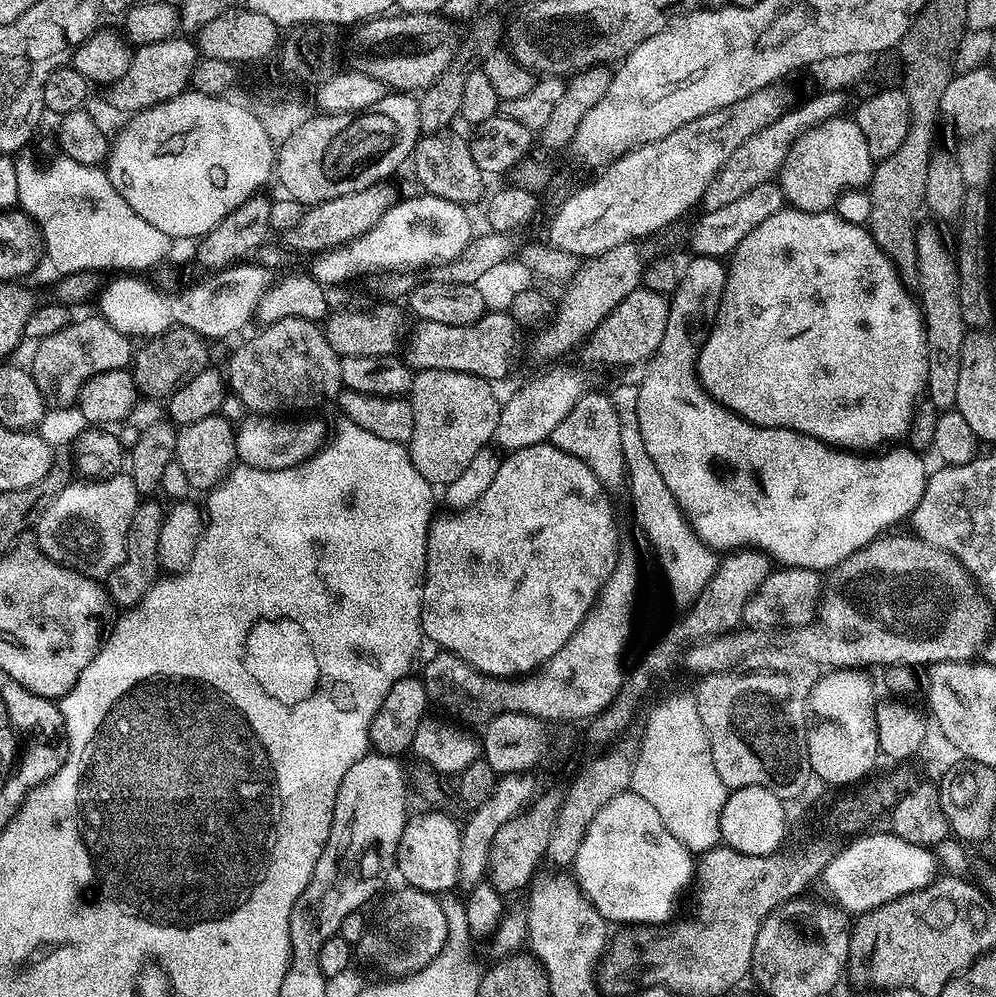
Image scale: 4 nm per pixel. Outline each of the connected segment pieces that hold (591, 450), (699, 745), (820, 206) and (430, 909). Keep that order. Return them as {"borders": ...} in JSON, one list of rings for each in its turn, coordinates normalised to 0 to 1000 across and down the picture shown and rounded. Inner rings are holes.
{"borders":[[[[587,392],[576,403],[574,410],[560,427],[556,427],[552,444],[557,449],[568,451],[576,455],[607,487],[614,485],[626,486],[629,481],[627,472],[627,456],[624,455],[624,431],[620,423],[620,411],[616,411],[616,403],[613,396],[607,393]]],[[[698,697],[671,698],[652,716],[647,726],[643,751],[637,754],[634,793],[649,800],[649,804],[661,812],[661,820],[665,820],[669,832],[673,832],[673,837],[677,837],[677,841],[681,841],[681,845],[688,847],[695,856],[706,857],[724,846],[722,824],[733,791],[725,784],[725,780],[721,780],[721,772],[717,772],[713,740],[709,736],[709,728],[705,728],[705,720],[701,720]]],[[[838,116],[799,140],[781,174],[783,190],[794,208],[806,213],[829,213],[838,210],[839,202],[847,193],[873,185],[878,161],[869,134],[865,134],[858,119],[849,117]]],[[[401,890],[377,908],[378,916],[372,917],[371,926],[355,951],[356,958],[360,962],[362,959],[386,981],[405,981],[424,973],[441,957],[449,943],[447,918],[437,898],[419,891]]]]}

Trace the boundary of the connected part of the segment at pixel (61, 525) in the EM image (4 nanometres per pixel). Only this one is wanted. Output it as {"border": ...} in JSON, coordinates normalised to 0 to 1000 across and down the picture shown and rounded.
{"border":[[[129,475],[80,484],[84,485],[71,483],[64,491],[55,494],[48,502],[52,503],[45,508],[44,515],[40,514],[35,519],[34,546],[43,558],[55,566],[72,570],[78,576],[100,584],[122,564],[131,520],[135,520],[135,512],[142,505],[143,497],[137,492],[132,476]]]}

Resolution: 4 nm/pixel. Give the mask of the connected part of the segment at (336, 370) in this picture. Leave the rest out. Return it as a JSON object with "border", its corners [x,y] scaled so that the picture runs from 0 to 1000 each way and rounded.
{"border":[[[289,317],[266,326],[257,337],[245,342],[233,355],[229,363],[227,383],[244,405],[246,412],[253,415],[275,417],[293,411],[315,409],[331,400],[333,402],[344,390],[342,383],[341,357],[331,347],[322,326],[318,322],[299,317]]]}

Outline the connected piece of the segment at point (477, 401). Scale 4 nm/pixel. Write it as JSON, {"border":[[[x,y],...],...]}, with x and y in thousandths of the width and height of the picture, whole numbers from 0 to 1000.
{"border":[[[421,371],[414,378],[414,391],[412,394],[412,404],[416,411],[416,435],[409,443],[410,458],[416,463],[416,471],[420,471],[420,475],[424,475],[424,479],[428,479],[436,487],[445,487],[456,483],[456,479],[464,476],[464,471],[468,471],[468,466],[475,461],[476,455],[487,452],[495,444],[494,436],[497,429],[500,428],[500,415],[502,414],[503,398],[498,398],[498,393],[493,384],[484,379],[480,379],[476,375],[468,375],[467,373],[457,373],[456,371]]]}

